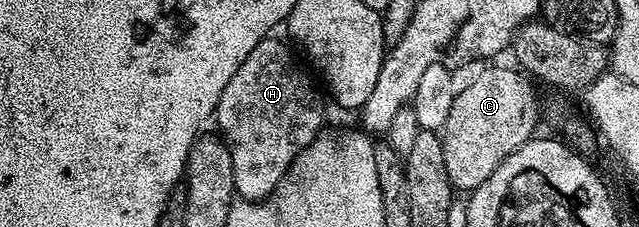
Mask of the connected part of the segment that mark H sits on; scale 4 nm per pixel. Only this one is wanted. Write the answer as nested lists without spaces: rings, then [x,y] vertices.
[[[268,35],[245,55],[245,63],[237,67],[237,75],[221,91],[213,121],[219,124],[218,132],[227,142],[233,159],[236,194],[245,201],[262,201],[274,193],[299,152],[320,136],[323,101],[294,55],[275,35]]]

